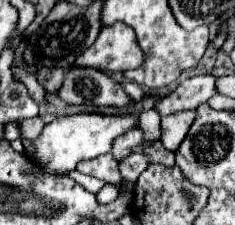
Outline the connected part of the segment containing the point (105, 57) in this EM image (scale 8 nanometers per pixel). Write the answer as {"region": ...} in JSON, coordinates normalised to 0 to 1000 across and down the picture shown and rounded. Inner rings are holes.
{"region":[[[485,102],[477,120],[434,120],[417,173],[374,209],[332,262],[340,298],[400,298],[426,316],[536,316],[579,307],[613,280],[613,227],[562,156],[562,120]]]}

